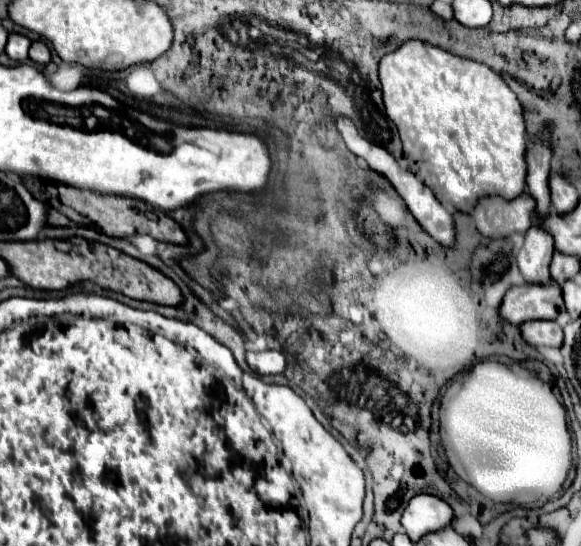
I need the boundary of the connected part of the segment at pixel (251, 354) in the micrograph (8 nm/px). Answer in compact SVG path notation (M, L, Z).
M246 351L246 363L254 373L270 375L270 373L282 373L286 367L286 359L280 351Z

